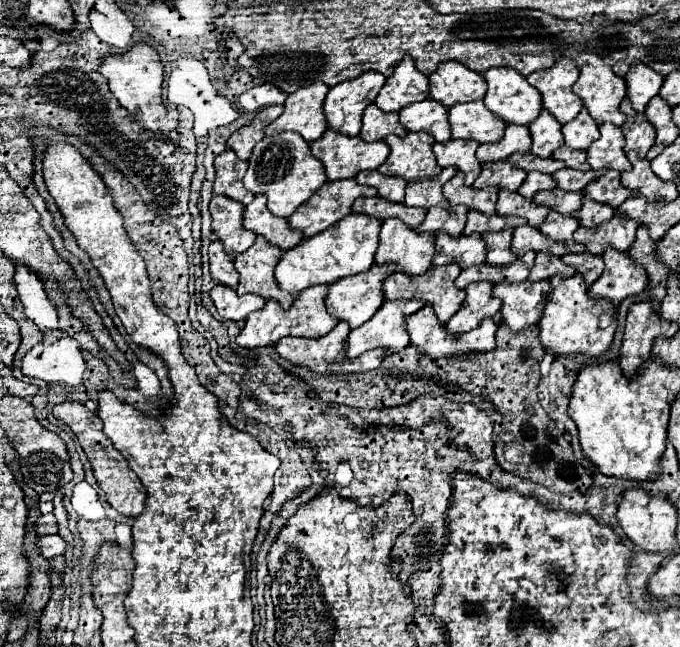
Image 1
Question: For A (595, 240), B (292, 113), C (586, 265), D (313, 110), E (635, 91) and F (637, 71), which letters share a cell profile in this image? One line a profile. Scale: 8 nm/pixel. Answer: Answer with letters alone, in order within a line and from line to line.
A
B D
C
E F

